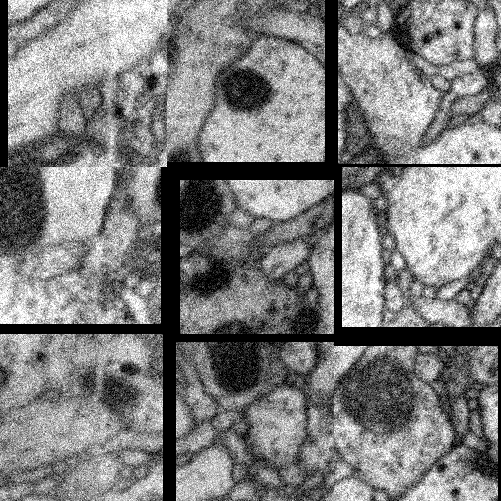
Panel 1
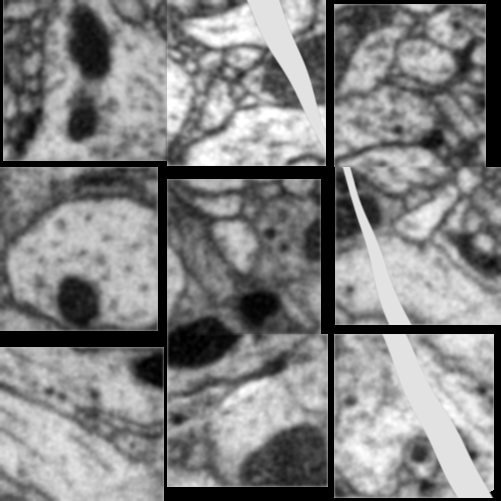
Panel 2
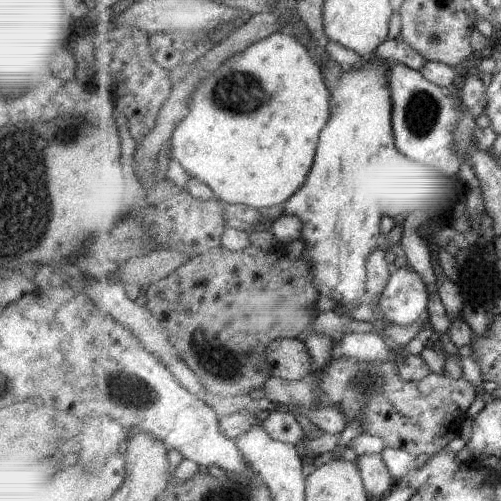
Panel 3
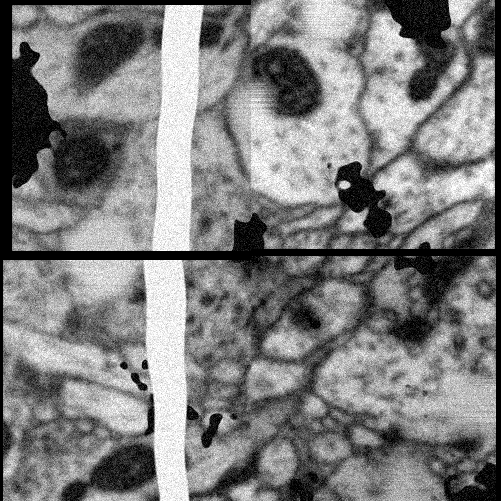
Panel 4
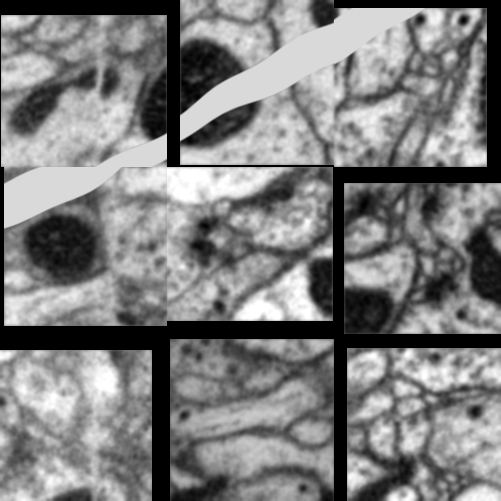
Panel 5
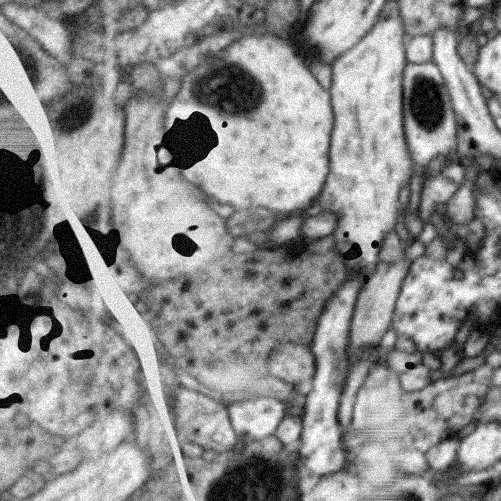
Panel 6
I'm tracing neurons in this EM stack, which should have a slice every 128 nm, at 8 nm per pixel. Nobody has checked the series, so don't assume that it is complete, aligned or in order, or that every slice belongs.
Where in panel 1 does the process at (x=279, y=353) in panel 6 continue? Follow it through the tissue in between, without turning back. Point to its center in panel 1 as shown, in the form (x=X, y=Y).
(x=300, y=353)

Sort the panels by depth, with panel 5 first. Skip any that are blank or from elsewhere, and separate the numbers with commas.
5, 4, 6, 3, 1, 2

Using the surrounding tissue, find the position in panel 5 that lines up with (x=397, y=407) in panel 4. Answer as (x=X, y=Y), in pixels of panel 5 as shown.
(x=463, y=361)

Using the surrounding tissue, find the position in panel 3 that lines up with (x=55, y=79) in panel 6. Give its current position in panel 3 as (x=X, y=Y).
(x=50, y=86)

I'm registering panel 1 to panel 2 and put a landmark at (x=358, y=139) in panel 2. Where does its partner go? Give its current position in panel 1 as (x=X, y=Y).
(x=313, y=411)

